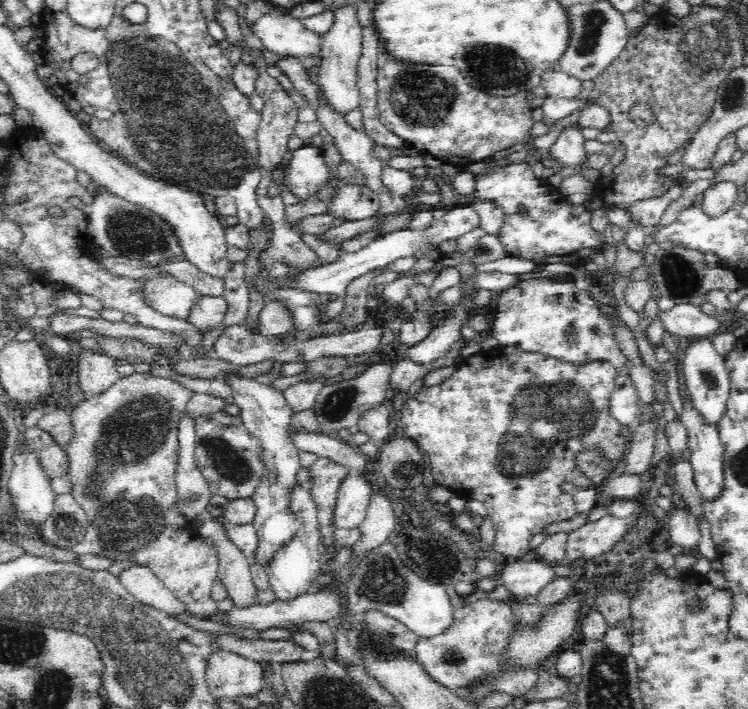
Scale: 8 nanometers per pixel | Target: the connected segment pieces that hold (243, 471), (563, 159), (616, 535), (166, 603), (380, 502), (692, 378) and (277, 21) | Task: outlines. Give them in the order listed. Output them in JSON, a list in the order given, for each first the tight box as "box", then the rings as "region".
[{"box":[194,411,264,499],"region":[[[218,411],[195,418],[196,448],[194,463],[209,486],[210,492],[227,499],[250,499],[264,474],[260,461],[260,439],[254,436],[242,421],[240,414],[232,416]]]},{"box":[548,124,587,176],"region":[[[568,124],[559,133],[555,144],[549,148],[548,156],[556,161],[558,169],[565,176],[582,168],[582,162],[587,156],[584,141],[582,128],[577,124]]]},{"box":[565,514,629,562],"region":[[[606,514],[596,521],[588,521],[578,529],[567,533],[565,562],[575,562],[600,556],[614,548],[629,528],[627,521]]]},{"box":[118,564,189,618],"region":[[[135,564],[130,568],[124,568],[118,577],[124,588],[140,603],[162,610],[174,618],[189,614],[186,605],[182,605],[176,599],[172,591],[160,582],[150,567]]]},{"box":[352,491,397,555],"region":[[[382,491],[374,492],[366,518],[362,522],[362,538],[353,545],[352,555],[365,555],[372,547],[388,538],[397,522],[397,511]]]},{"box":[681,339,731,428],"region":[[[708,339],[693,340],[686,354],[684,354],[681,367],[684,387],[686,387],[684,394],[688,394],[688,397],[690,397],[690,403],[692,403],[698,416],[708,426],[716,428],[726,414],[731,388],[725,357],[716,352],[712,341]]]},{"box":[249,12,322,58],"region":[[[269,12],[256,18],[249,30],[268,52],[283,57],[312,55],[319,58],[322,36],[306,29],[302,22],[292,16]]]}]

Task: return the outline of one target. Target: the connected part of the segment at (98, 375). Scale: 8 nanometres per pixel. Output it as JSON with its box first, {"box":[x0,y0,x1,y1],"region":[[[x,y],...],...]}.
{"box":[79,349,121,394],"region":[[[82,349],[79,361],[79,387],[85,394],[100,394],[108,390],[121,375],[117,372],[117,360],[98,352],[98,350]]]}

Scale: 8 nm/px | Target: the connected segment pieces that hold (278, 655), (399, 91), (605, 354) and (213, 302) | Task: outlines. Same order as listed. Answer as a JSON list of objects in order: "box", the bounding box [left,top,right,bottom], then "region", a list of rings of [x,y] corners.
[{"box":[220,635,311,664],"region":[[[255,635],[253,639],[238,636],[220,636],[222,650],[230,651],[244,658],[262,664],[283,664],[284,662],[302,662],[311,655],[303,646],[291,639],[263,640]]]},{"box":[377,50,534,167],"region":[[[379,50],[377,56],[377,114],[380,118],[381,124],[384,124],[396,136],[404,139],[404,144],[409,148],[418,150],[420,155],[428,157],[433,162],[440,162],[442,164],[454,164],[454,166],[461,167],[462,165],[470,165],[475,162],[483,161],[484,159],[492,158],[495,152],[504,150],[514,146],[514,144],[525,145],[530,138],[530,131],[534,124],[532,99],[534,94],[531,91],[517,92],[512,96],[494,96],[487,91],[482,91],[479,88],[474,88],[467,83],[464,75],[454,66],[428,66],[427,64],[404,64],[403,62],[395,62],[391,60],[385,52]]]},{"box":[491,276,639,427],"region":[[[552,276],[520,279],[512,288],[500,291],[491,332],[492,337],[498,341],[498,346],[542,353],[575,364],[584,364],[589,360],[610,362],[617,371],[615,388],[609,400],[610,412],[620,424],[635,427],[639,412],[638,392],[626,374],[626,359],[616,345],[610,322],[600,312],[598,302],[592,299],[591,293],[579,290],[573,282],[558,282]]]},{"box":[189,296,228,334],"region":[[[200,296],[192,308],[189,321],[202,334],[218,327],[228,315],[228,303],[224,297]]]}]

